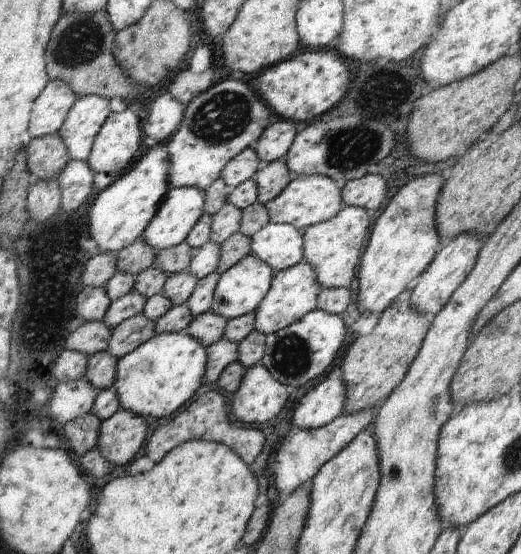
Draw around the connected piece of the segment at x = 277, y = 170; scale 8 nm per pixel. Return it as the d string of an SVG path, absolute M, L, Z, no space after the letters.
M270 161L262 165L253 177L258 188L257 202L266 205L270 200L279 196L286 189L286 186L296 178L298 178L298 175L290 172L286 163L281 161Z

